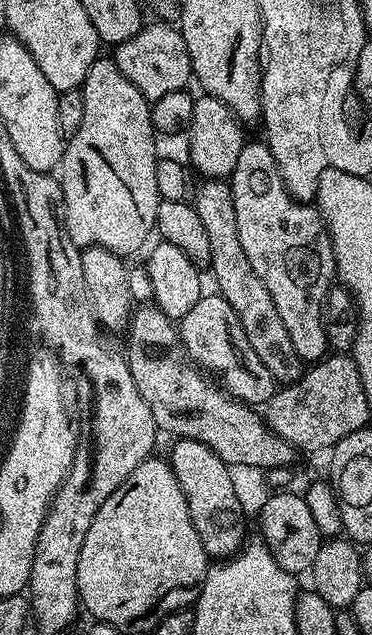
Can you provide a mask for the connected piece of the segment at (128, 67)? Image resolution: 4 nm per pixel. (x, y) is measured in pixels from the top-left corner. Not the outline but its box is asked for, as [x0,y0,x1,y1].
[115,20,193,104]

